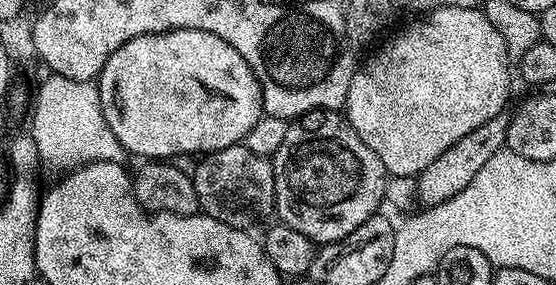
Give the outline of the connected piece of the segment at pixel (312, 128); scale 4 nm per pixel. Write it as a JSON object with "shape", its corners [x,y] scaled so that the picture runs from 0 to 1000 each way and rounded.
{"shape":[[[568,382],[532,414],[522,435],[520,456],[516,460],[516,488],[509,488],[502,530],[487,561],[491,568],[491,596],[495,600],[495,684],[498,688],[495,747],[505,758],[500,761],[504,786],[523,796],[534,814],[543,814],[545,825],[556,832],[556,842],[572,863],[592,860],[599,846],[608,846],[624,825],[631,825],[631,811],[638,811],[638,796],[651,789],[662,761],[673,758],[683,737],[678,730],[689,719],[692,705],[696,611],[689,572],[682,558],[682,544],[674,544],[674,530],[667,530],[667,516],[660,516],[660,502],[653,502],[653,488],[646,488],[646,474],[637,460],[633,439],[628,435],[626,421],[612,393],[595,382]]]}

